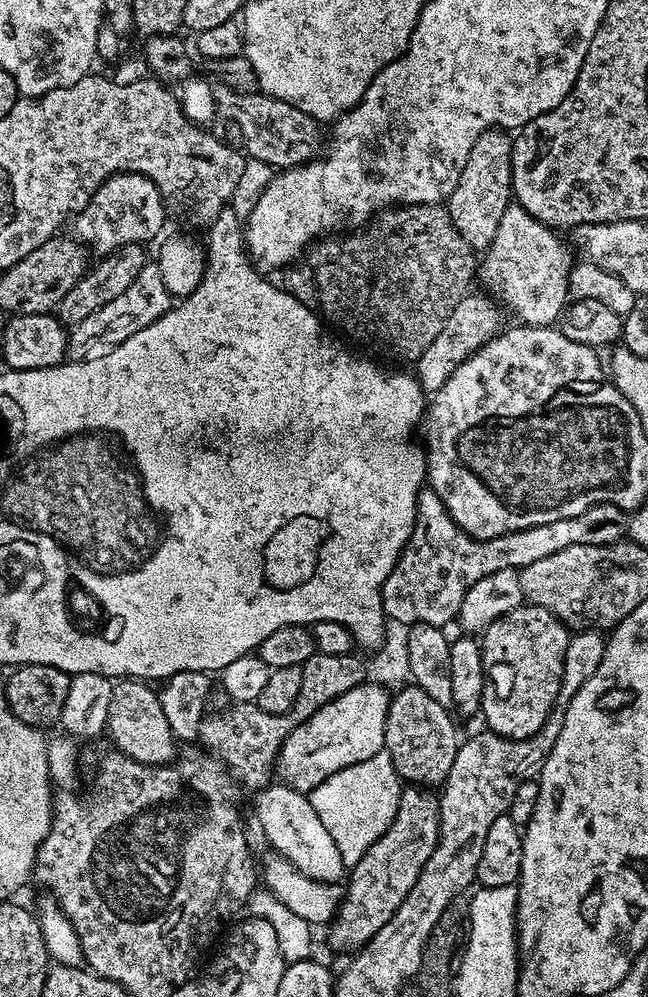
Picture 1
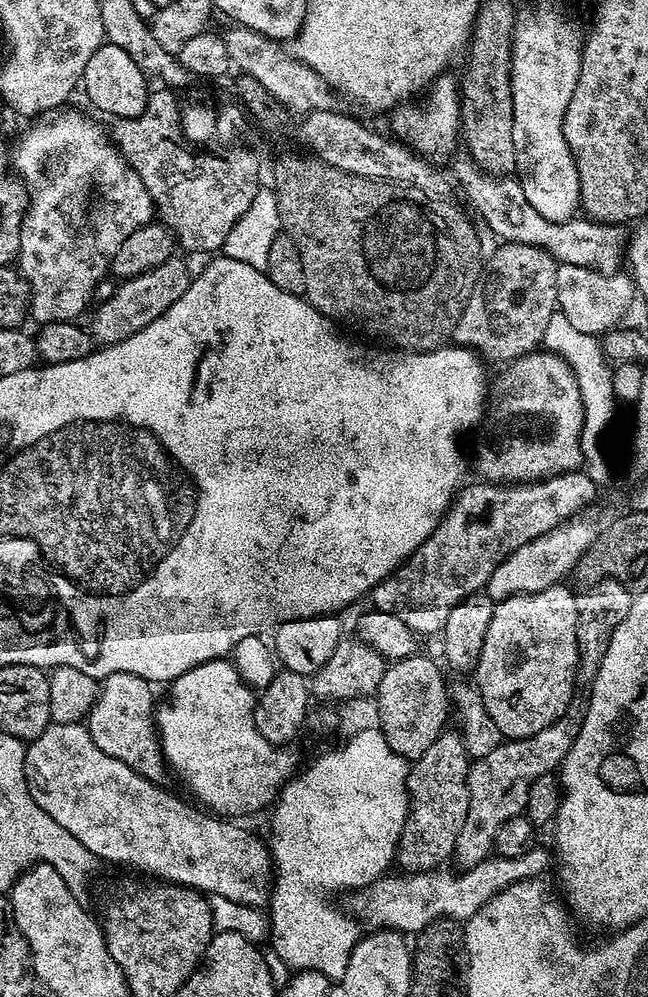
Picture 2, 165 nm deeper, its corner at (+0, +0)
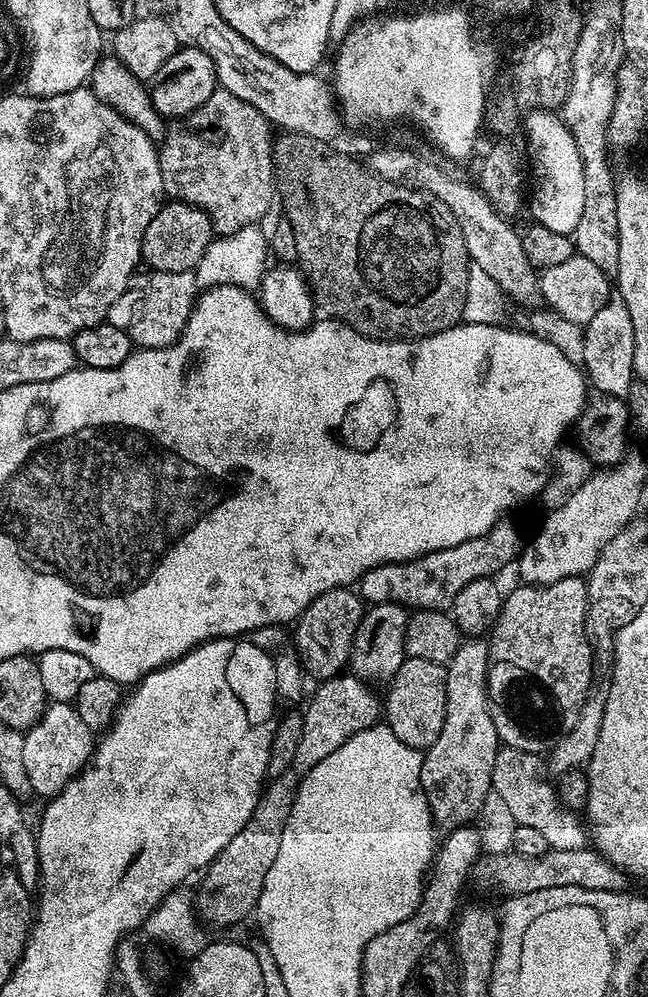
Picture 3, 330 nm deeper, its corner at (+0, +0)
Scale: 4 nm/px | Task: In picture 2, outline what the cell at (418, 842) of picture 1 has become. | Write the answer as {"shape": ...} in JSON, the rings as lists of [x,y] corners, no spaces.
{"shape":[[[446,730],[440,735],[430,750],[416,760],[411,761],[408,770],[408,821],[400,835],[396,847],[395,863],[401,864],[401,869],[413,872],[430,872],[441,867],[443,860],[451,861],[456,851],[458,834],[462,834],[462,822],[466,822],[466,810],[470,806],[468,793],[468,765],[470,757],[463,745],[463,739],[456,730]]]}

